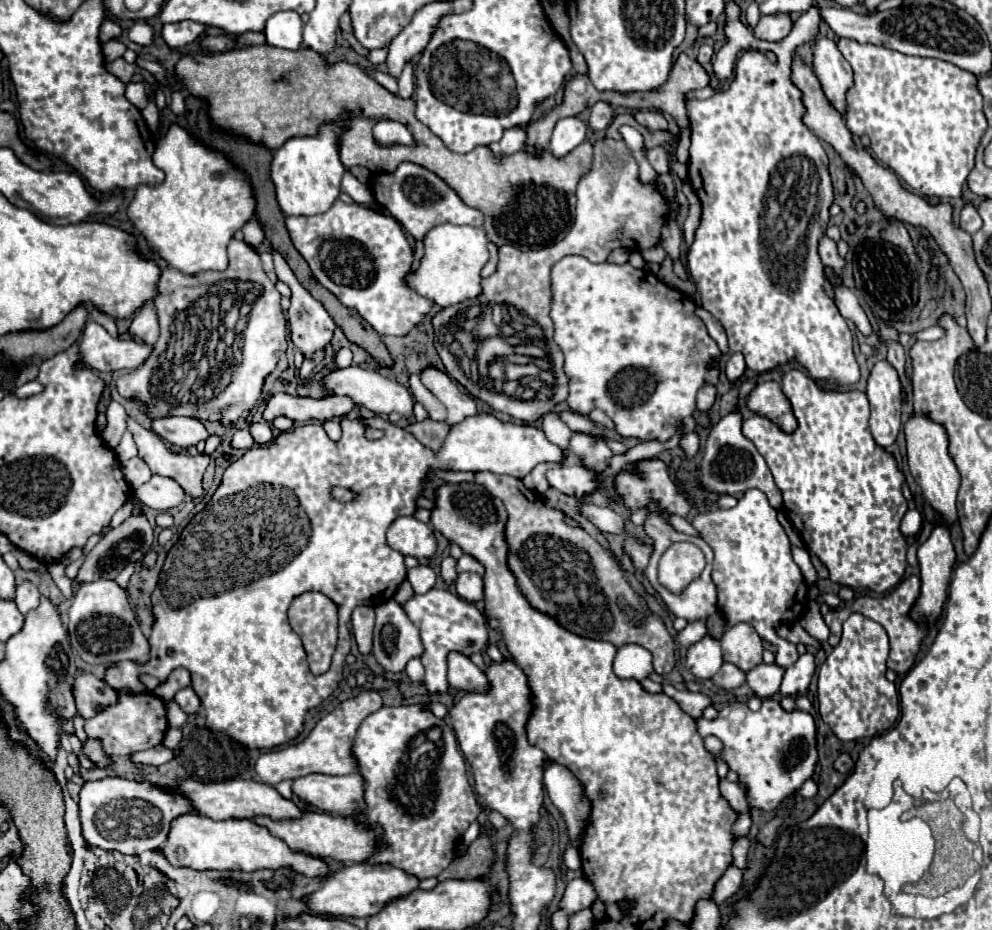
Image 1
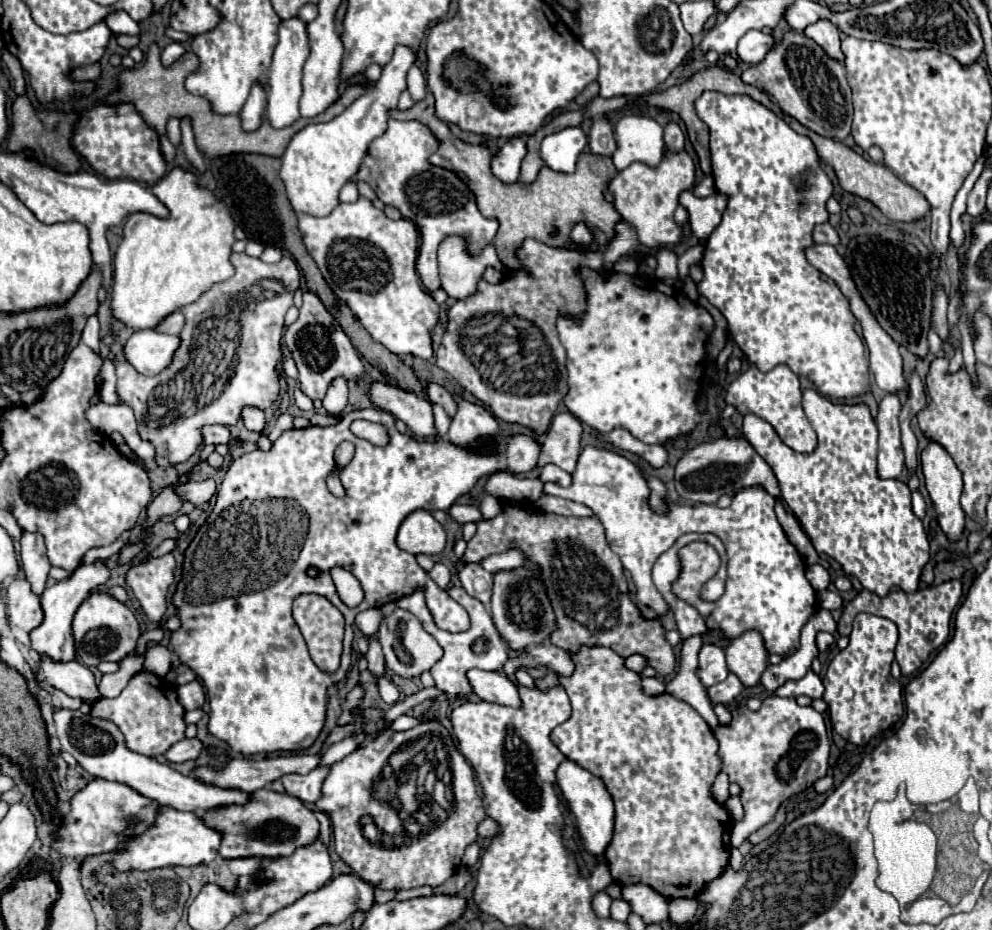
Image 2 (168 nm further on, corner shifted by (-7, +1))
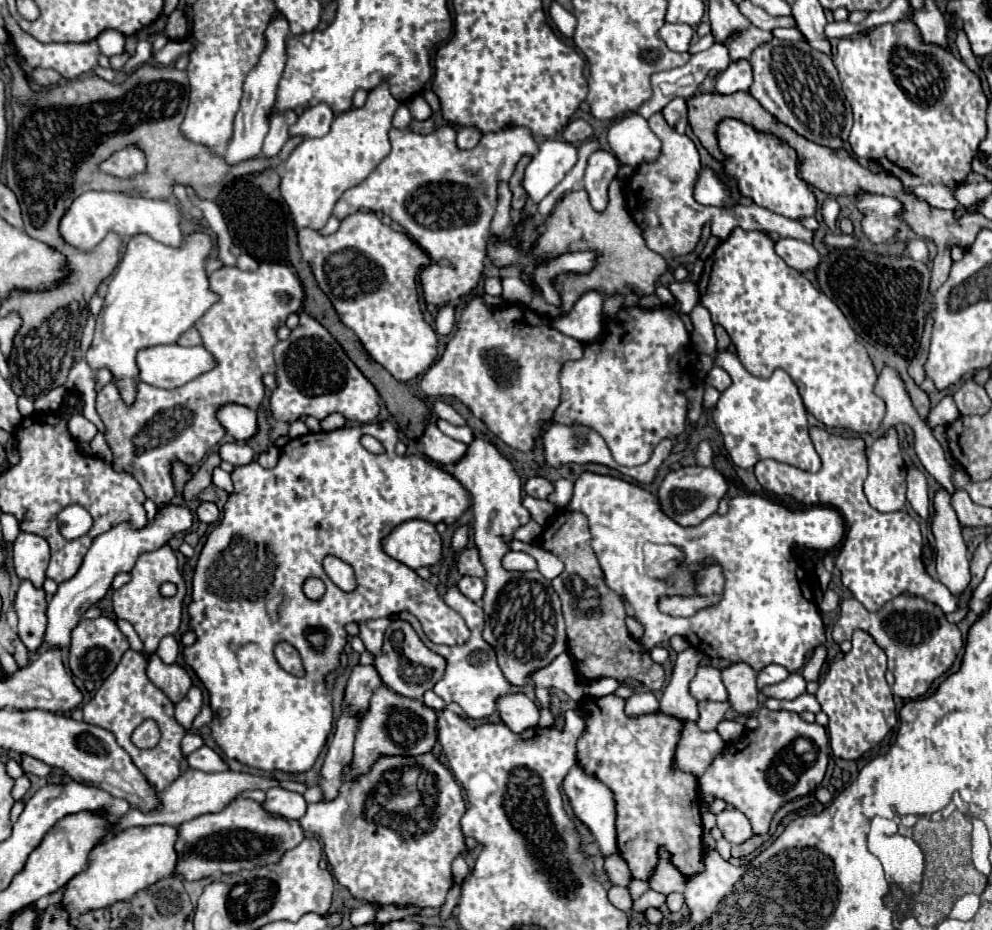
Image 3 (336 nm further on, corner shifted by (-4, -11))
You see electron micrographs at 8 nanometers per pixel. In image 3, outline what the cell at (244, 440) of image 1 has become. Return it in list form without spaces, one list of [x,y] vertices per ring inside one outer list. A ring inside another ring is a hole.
[[[270,445],[264,453],[260,453],[260,455],[258,455],[258,463],[260,463],[262,467],[270,469],[270,467],[274,467],[274,465],[276,465],[278,455],[280,455],[280,449],[276,449],[274,445]]]

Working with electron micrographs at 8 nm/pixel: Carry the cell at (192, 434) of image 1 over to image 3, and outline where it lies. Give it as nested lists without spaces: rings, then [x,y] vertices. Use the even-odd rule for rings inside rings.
[[[222,443],[218,449],[222,461],[228,461],[232,465],[246,465],[252,461],[254,451],[246,443]]]

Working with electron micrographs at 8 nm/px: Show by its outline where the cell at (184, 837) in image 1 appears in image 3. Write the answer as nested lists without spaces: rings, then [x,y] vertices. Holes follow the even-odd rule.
[[[152,825],[152,827],[132,827],[124,833],[114,833],[90,853],[90,865],[86,871],[78,873],[68,881],[64,891],[64,903],[68,911],[86,913],[88,909],[102,909],[116,901],[128,901],[140,889],[154,885],[160,879],[172,877],[176,871],[176,837],[178,827]]]

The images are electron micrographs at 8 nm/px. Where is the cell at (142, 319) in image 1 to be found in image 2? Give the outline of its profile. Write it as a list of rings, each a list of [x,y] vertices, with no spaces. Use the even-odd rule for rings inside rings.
[[[177,311],[177,313],[171,313],[169,317],[165,317],[165,319],[157,325],[157,331],[169,333],[169,335],[177,335],[177,333],[181,333],[183,325],[185,325],[185,317],[183,317],[181,311]]]

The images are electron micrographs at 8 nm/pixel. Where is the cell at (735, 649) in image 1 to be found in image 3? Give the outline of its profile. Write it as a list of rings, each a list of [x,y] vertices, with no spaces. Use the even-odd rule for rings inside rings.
[[[734,663],[722,669],[722,681],[728,689],[728,699],[738,713],[752,713],[758,707],[756,671],[748,663]]]

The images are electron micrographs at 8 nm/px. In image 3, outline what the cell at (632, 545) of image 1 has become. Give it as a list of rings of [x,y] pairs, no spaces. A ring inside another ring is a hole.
[[[582,473],[576,483],[574,483],[574,495],[564,505],[566,511],[578,511],[584,513],[590,521],[590,531],[592,531],[592,549],[596,557],[600,559],[600,567],[604,571],[606,585],[616,591],[618,595],[626,597],[626,601],[634,607],[636,619],[644,625],[644,643],[646,649],[652,649],[664,641],[670,641],[674,635],[682,635],[688,639],[688,643],[710,655],[710,657],[722,657],[732,663],[744,661],[752,665],[756,671],[764,669],[766,665],[782,665],[790,673],[800,671],[808,653],[816,645],[822,645],[826,641],[824,637],[824,623],[822,615],[818,613],[818,607],[814,603],[814,597],[810,593],[810,583],[806,579],[806,573],[800,565],[794,565],[792,561],[792,547],[802,545],[806,549],[816,549],[816,551],[830,551],[834,549],[842,537],[844,537],[844,521],[840,513],[832,507],[808,507],[808,511],[790,511],[782,505],[776,505],[760,495],[744,495],[744,497],[734,497],[730,501],[730,509],[726,515],[710,515],[696,527],[684,527],[670,519],[662,507],[660,501],[646,489],[638,487],[636,483],[628,483],[618,477],[610,475],[598,475],[598,473]],[[644,543],[670,543],[676,545],[684,551],[684,565],[692,567],[680,567],[680,573],[674,573],[670,579],[652,579],[644,571],[644,553],[642,547]],[[712,555],[724,569],[726,573],[726,587],[724,587],[724,597],[718,605],[702,609],[694,617],[682,619],[682,617],[670,617],[666,613],[658,611],[658,597],[660,595],[682,595],[688,593],[690,589],[690,575],[684,575],[682,569],[692,571],[698,561],[704,557]]]

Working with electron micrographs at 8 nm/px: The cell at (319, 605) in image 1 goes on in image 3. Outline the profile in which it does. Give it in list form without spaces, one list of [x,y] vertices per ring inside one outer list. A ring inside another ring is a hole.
[[[310,627],[308,631],[306,631],[306,639],[308,639],[308,643],[312,645],[312,649],[314,651],[318,651],[318,653],[322,653],[324,651],[324,647],[326,647],[326,631],[322,629],[322,627]]]

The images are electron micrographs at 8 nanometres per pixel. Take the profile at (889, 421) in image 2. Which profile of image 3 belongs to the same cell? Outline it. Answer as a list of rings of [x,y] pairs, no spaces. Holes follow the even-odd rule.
[[[894,427],[886,429],[882,437],[874,441],[874,445],[868,451],[868,479],[864,481],[864,493],[870,501],[870,505],[878,511],[902,511],[906,503],[906,467],[902,449],[898,443],[898,433]]]

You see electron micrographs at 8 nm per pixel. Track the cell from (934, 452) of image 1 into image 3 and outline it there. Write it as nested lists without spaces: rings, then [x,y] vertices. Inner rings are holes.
[[[940,487],[934,493],[934,517],[932,517],[932,533],[936,539],[936,565],[938,565],[938,579],[950,589],[952,595],[960,595],[966,585],[970,583],[970,571],[968,571],[968,549],[962,539],[962,527],[958,523],[956,511],[952,507],[950,493]]]

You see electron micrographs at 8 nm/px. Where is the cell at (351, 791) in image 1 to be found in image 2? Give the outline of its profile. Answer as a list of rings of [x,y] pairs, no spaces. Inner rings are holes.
[[[315,767],[307,775],[287,775],[281,777],[281,783],[285,787],[287,795],[293,795],[301,799],[303,803],[315,803],[321,797],[321,785],[327,777],[329,767]]]

